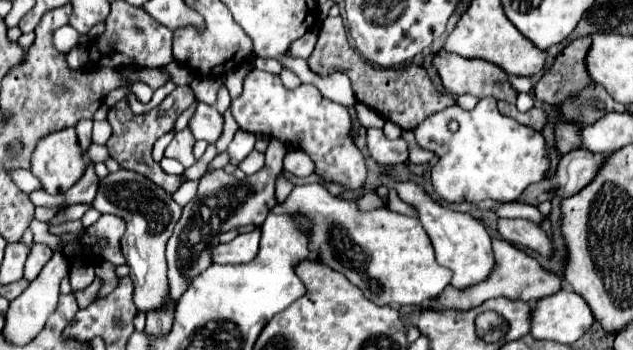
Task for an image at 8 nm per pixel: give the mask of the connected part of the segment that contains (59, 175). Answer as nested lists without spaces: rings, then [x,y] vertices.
[[[75,129],[55,131],[37,143],[31,159],[31,171],[41,179],[51,195],[65,193],[85,173],[85,153],[77,141]]]

